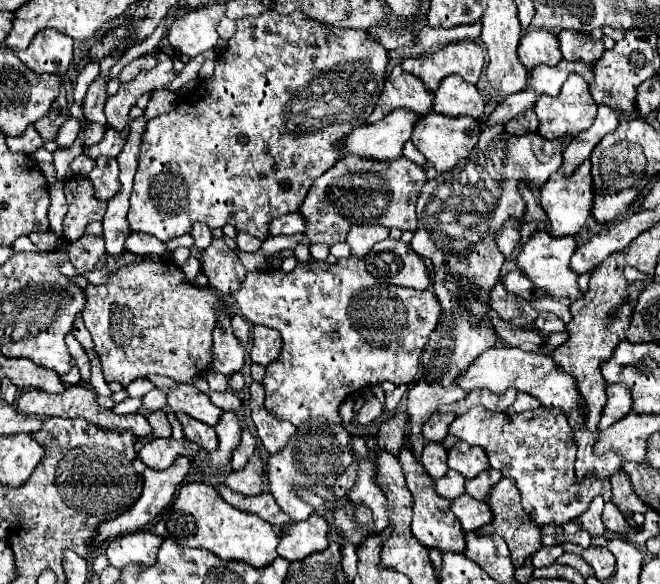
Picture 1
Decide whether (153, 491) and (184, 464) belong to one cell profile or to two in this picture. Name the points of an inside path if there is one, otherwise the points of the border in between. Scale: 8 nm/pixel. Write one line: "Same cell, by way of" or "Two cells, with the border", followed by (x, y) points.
Same cell, by way of (155, 487)

